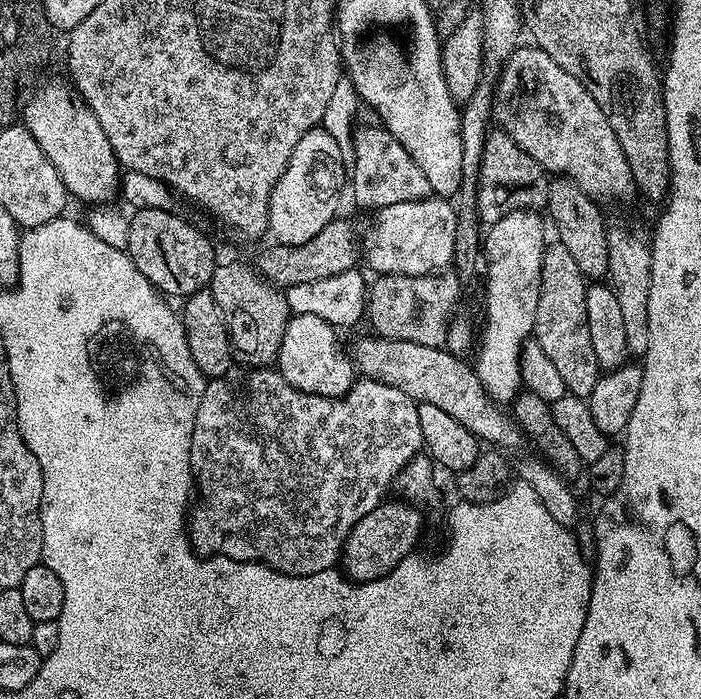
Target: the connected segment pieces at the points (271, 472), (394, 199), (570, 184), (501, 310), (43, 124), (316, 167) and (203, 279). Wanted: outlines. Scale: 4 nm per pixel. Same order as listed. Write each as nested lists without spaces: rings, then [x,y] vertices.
[[[234,366],[226,374],[211,377],[205,383],[202,402],[198,406],[198,414],[194,422],[194,434],[190,442],[190,466],[198,489],[198,499],[191,505],[190,515],[186,521],[188,540],[192,543],[192,551],[198,556],[225,556],[231,560],[245,560],[251,564],[265,564],[282,574],[305,576],[318,574],[337,567],[341,559],[346,538],[354,530],[354,526],[370,510],[385,503],[388,487],[397,483],[399,474],[412,459],[424,448],[422,426],[418,426],[418,404],[402,390],[394,390],[394,386],[386,386],[377,380],[357,379],[345,396],[315,396],[300,392],[278,370],[265,366],[249,368]]]
[[[361,123],[359,127],[355,129],[353,134],[353,162],[350,164],[350,192],[352,188],[352,196],[356,199],[356,204],[360,208],[372,208],[371,210],[379,210],[385,208],[386,206],[394,206],[398,202],[414,202],[415,200],[426,200],[433,195],[432,187],[430,182],[426,182],[425,176],[422,174],[422,170],[418,170],[418,162],[414,162],[414,158],[410,158],[410,154],[406,154],[404,147],[398,143],[396,139],[393,138],[390,133],[388,133],[383,126],[375,126],[376,128],[371,128],[370,125]]]
[[[556,178],[548,185],[548,203],[546,212],[552,215],[552,224],[556,227],[555,239],[566,250],[570,250],[578,270],[589,281],[600,282],[608,274],[608,230],[604,216],[600,213],[601,205],[590,199],[585,192],[570,179]]]
[[[536,212],[506,214],[487,229],[482,240],[482,256],[486,262],[488,259],[488,325],[484,341],[479,341],[474,367],[486,394],[501,406],[511,405],[522,391],[520,357],[536,331],[546,247],[544,224],[538,217]]]
[[[48,80],[41,88],[36,88],[32,92],[32,97],[22,104],[22,123],[28,132],[42,146],[42,154],[50,158],[54,170],[62,178],[64,188],[68,191],[69,197],[85,200],[88,206],[107,205],[112,199],[117,199],[120,187],[122,169],[120,161],[117,160],[114,150],[110,146],[110,138],[98,126],[98,118],[88,109],[88,105],[74,94],[73,89],[67,83],[60,80]]]
[[[323,130],[307,132],[290,154],[288,168],[278,178],[268,207],[268,226],[275,243],[305,244],[331,222],[337,219],[336,203],[340,191],[346,188],[346,163],[339,153],[339,146]]]
[[[135,209],[129,219],[127,254],[157,292],[168,298],[187,298],[211,285],[218,257],[211,242],[190,221],[173,212],[169,209]]]

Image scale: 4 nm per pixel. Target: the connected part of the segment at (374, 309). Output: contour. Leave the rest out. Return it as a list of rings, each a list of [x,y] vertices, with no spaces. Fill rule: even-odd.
[[[383,274],[371,281],[366,305],[367,323],[372,323],[371,331],[378,336],[402,342],[418,342],[422,346],[441,347],[442,326],[452,319],[456,308],[456,295],[462,291],[462,285],[455,274],[433,274],[427,276],[386,276]]]

